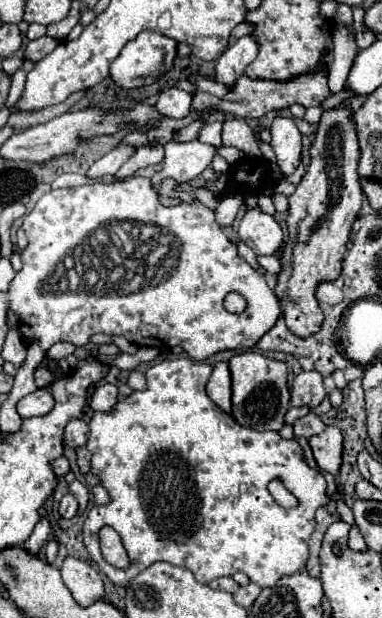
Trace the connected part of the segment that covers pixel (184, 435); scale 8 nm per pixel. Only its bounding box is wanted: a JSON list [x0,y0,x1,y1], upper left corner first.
[83,357,329,587]

